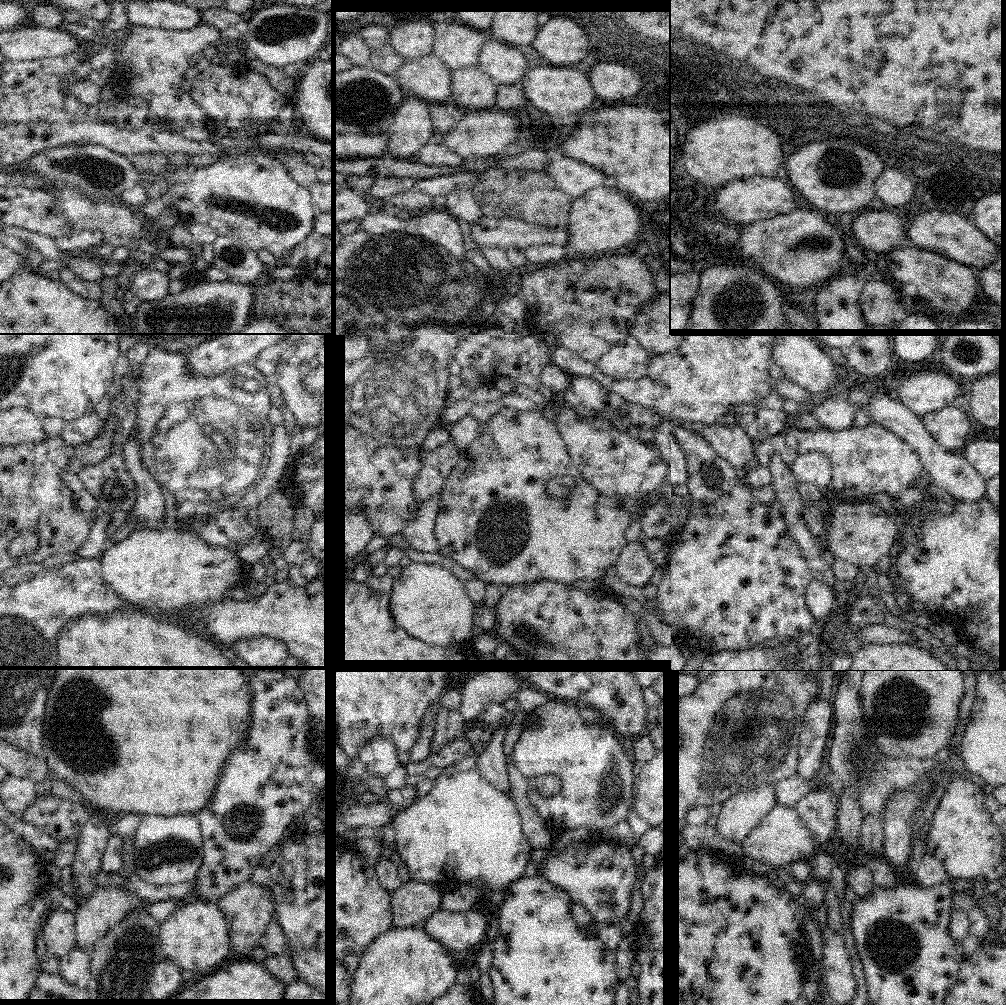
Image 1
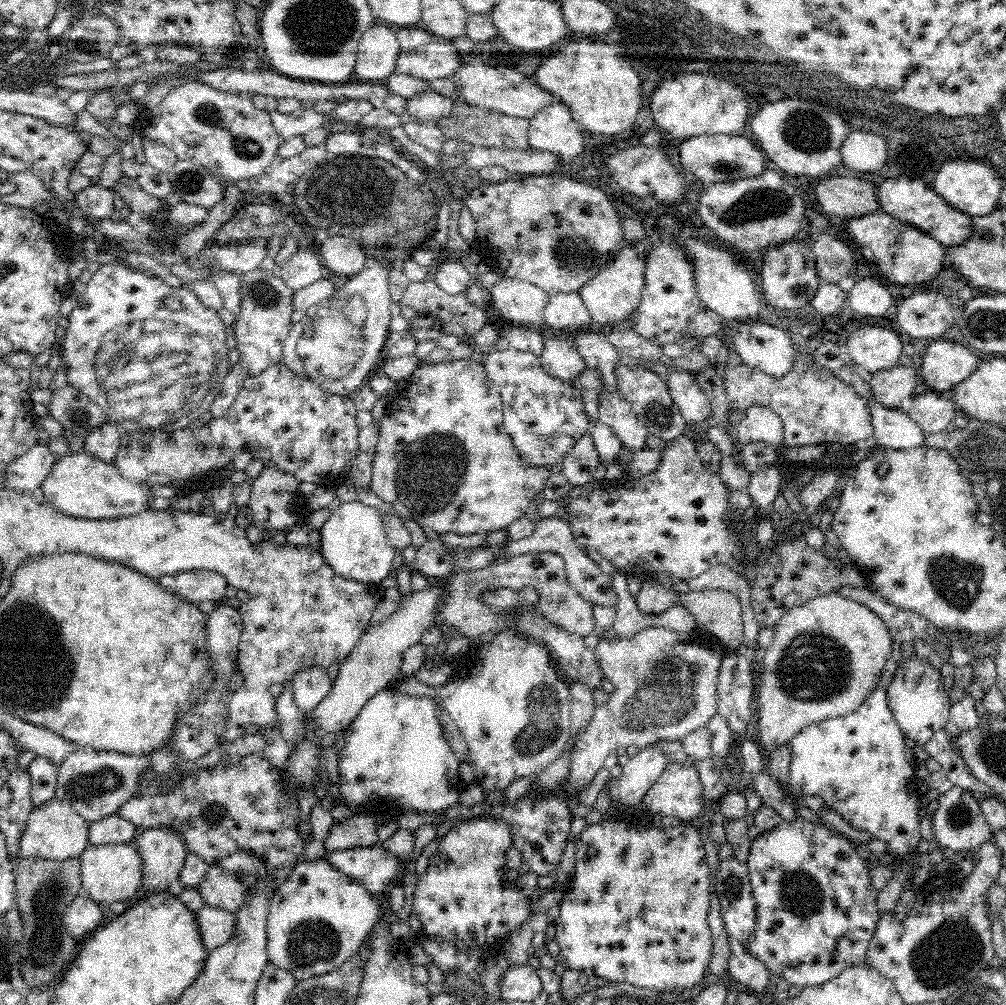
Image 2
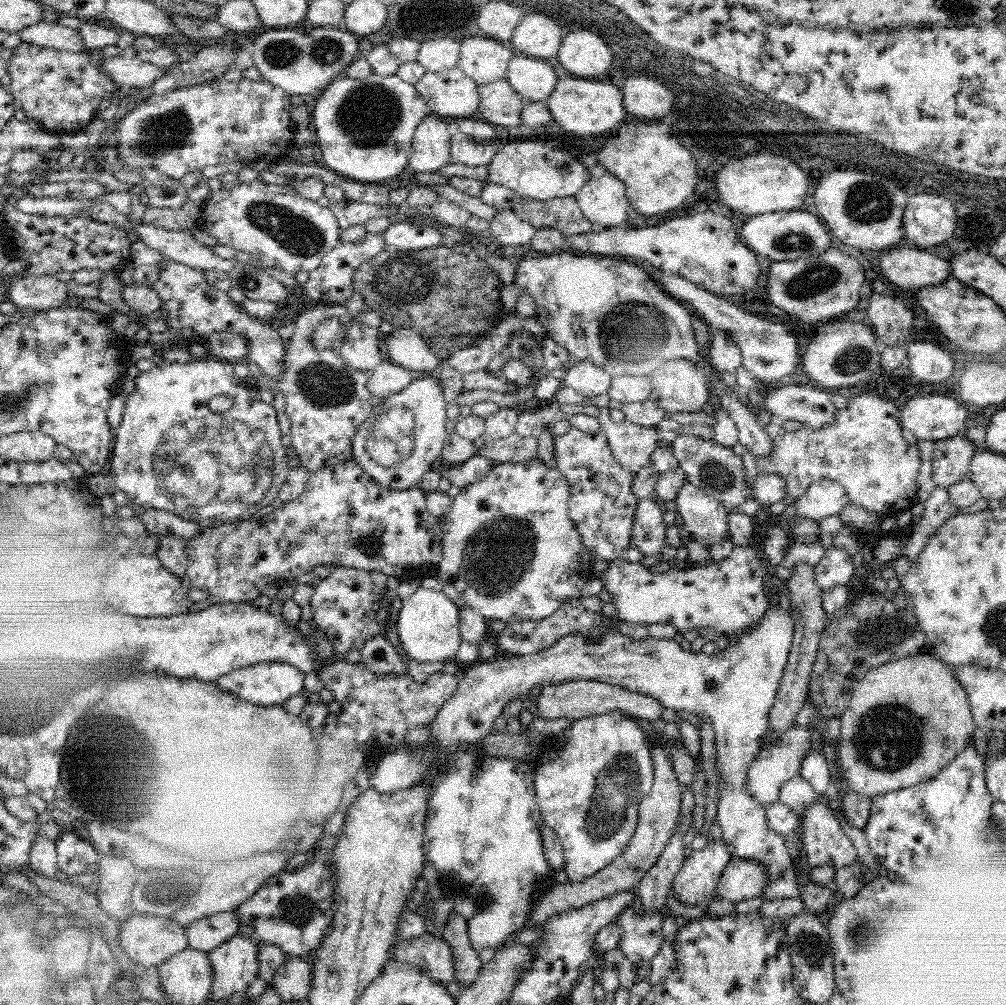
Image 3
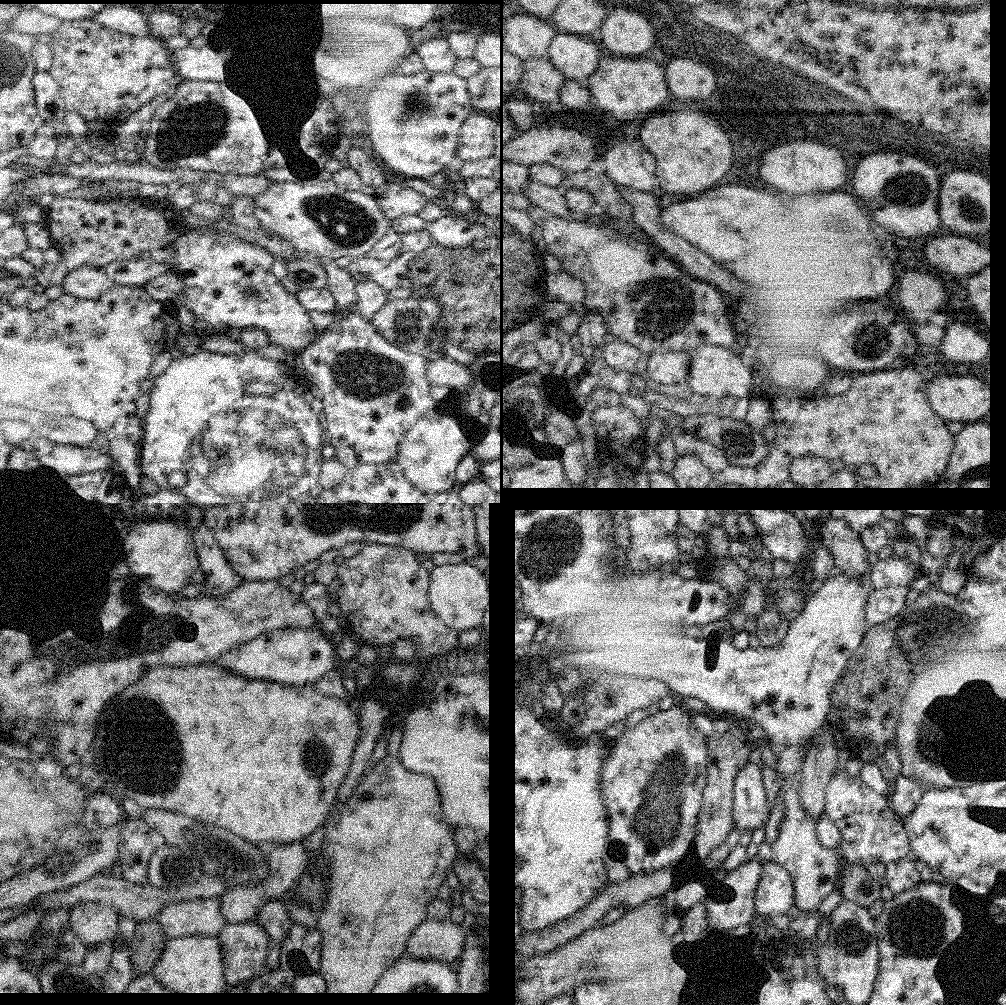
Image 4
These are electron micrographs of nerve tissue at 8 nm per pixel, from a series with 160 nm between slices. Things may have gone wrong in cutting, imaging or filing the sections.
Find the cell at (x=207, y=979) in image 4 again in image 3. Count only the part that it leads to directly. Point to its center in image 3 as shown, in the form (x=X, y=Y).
(x=187, y=978)

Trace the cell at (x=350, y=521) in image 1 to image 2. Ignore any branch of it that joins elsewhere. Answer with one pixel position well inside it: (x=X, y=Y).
(x=276, y=504)

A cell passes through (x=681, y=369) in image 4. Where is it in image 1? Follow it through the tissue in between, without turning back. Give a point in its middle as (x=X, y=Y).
(x=628, y=360)

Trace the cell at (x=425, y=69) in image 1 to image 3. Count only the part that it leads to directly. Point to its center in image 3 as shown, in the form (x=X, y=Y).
(x=451, y=94)

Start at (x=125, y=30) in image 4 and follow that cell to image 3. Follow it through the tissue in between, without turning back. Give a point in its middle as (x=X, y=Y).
(x=49, y=35)

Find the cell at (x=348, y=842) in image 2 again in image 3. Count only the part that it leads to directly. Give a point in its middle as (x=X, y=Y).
(x=457, y=935)

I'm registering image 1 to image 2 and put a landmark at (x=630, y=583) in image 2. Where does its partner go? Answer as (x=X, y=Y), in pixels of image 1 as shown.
(x=693, y=649)

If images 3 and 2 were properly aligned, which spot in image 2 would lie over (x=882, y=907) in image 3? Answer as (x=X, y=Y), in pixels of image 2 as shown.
(x=799, y=849)

